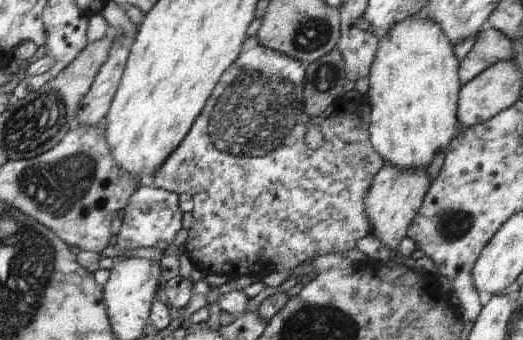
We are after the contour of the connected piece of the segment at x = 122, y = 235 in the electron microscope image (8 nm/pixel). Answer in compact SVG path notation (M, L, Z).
M143 184L143 188L137 188L137 192L129 198L129 206L121 220L123 220L123 226L117 234L117 246L121 250L157 248L165 252L173 244L175 234L181 230L183 212L179 210L179 196Z

